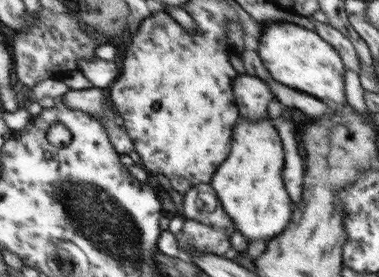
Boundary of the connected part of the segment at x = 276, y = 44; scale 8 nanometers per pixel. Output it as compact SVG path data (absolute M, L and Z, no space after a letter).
M268 22L260 36L258 56L266 66L272 78L280 84L286 84L294 90L312 94L333 106L343 105L347 101L344 96L344 63L339 51L332 44L328 44L318 32L304 28L291 22Z

